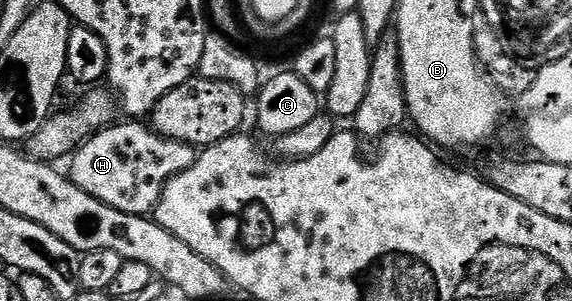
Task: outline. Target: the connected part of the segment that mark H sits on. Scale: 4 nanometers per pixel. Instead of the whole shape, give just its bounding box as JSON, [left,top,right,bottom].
[69,119,197,217]

